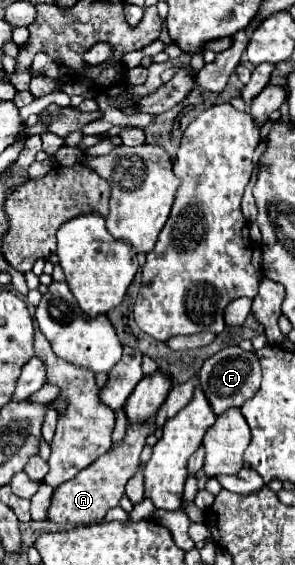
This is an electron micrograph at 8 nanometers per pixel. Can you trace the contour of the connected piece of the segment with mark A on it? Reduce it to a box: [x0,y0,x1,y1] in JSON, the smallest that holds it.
[47,422,155,524]

